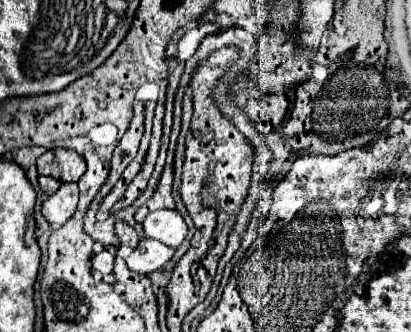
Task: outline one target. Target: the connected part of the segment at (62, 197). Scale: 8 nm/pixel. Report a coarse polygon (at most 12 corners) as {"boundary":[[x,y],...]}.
{"boundary":[[73,182],[43,202],[49,224],[65,224],[77,208],[79,188]]}

